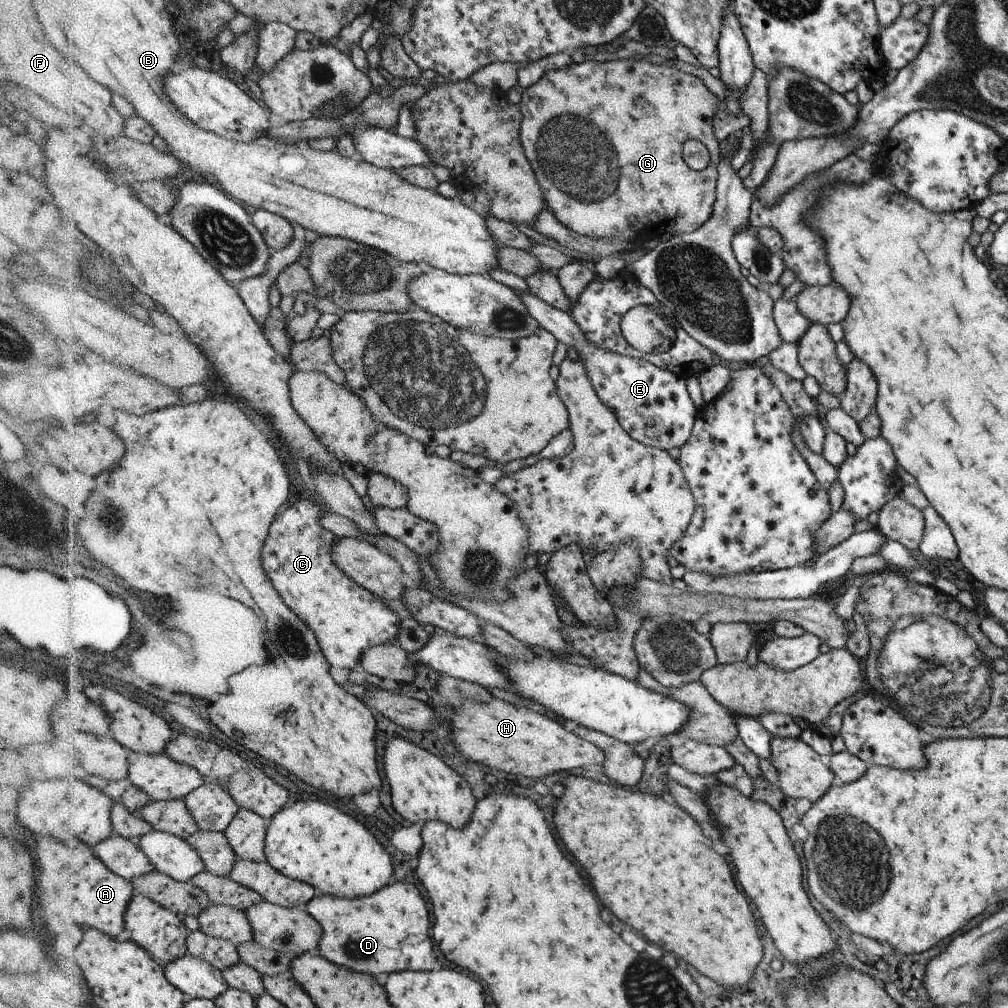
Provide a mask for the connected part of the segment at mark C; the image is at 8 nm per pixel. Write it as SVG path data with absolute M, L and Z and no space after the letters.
M317 496L312 500L300 500L292 507L285 507L286 510L274 521L266 541L264 564L273 579L274 586L285 598L286 604L314 629L314 634L318 634L318 638L322 638L321 651L330 666L351 669L359 666L362 654L369 646L397 642L399 619L375 594L355 583L336 566L334 546L338 542L338 536L322 526L321 518L325 516L323 508L324 505L319 502Z

